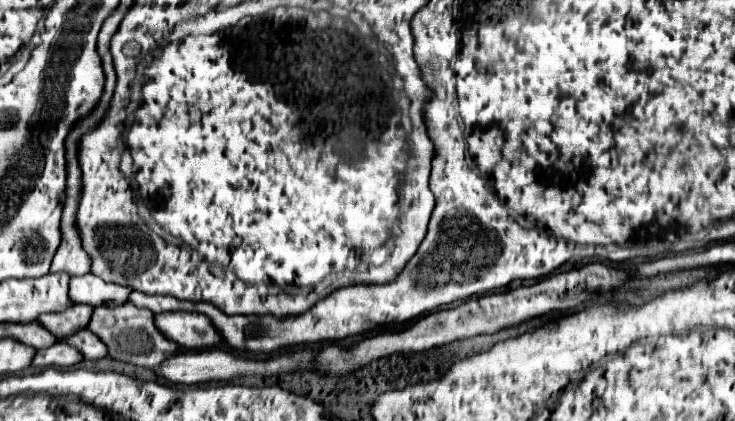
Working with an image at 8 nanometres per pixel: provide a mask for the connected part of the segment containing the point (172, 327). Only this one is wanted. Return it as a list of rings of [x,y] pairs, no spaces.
[[[163,312],[155,316],[155,326],[163,336],[177,346],[191,350],[191,348],[205,348],[219,342],[217,330],[211,326],[211,320],[203,314],[193,312]]]

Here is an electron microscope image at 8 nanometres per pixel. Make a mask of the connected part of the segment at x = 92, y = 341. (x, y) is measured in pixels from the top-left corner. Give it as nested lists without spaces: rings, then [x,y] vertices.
[[[79,330],[79,332],[73,332],[71,336],[59,336],[57,342],[67,342],[69,346],[77,348],[85,360],[97,360],[97,358],[103,358],[107,356],[107,348],[105,344],[89,330]]]

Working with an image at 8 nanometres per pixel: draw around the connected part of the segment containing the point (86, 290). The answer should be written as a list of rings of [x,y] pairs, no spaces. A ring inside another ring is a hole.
[[[85,274],[69,280],[69,298],[73,304],[95,306],[121,306],[127,302],[131,288],[109,284],[95,274]]]

